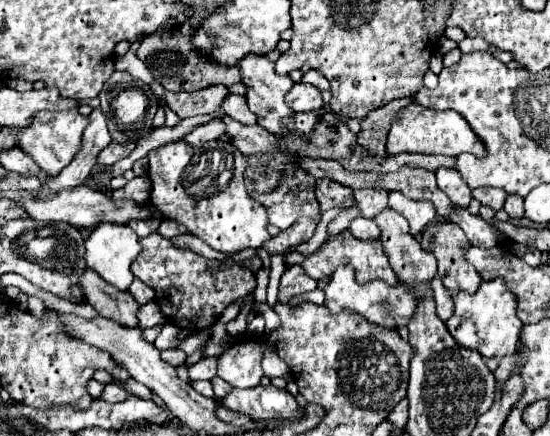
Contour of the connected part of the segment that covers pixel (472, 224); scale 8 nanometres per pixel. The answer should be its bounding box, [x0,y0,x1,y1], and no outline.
[449,206,495,248]

